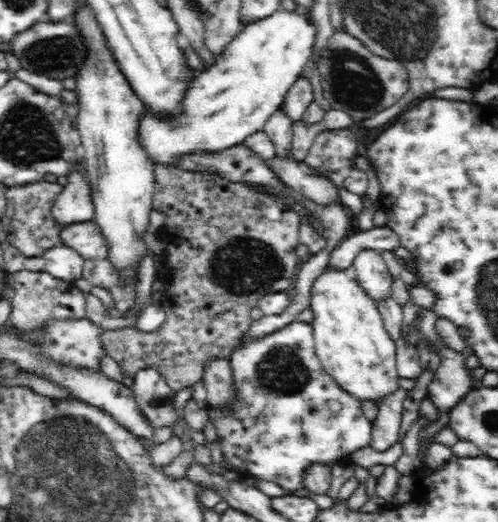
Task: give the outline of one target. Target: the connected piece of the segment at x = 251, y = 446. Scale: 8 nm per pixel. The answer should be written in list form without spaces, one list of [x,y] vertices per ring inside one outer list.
[[[293,322],[285,326],[283,329],[275,331],[261,338],[254,338],[242,333],[240,341],[232,348],[232,354],[228,358],[230,369],[232,369],[232,376],[234,378],[234,400],[228,404],[228,408],[214,408],[207,407],[208,420],[214,424],[218,443],[222,451],[223,461],[230,466],[227,470],[234,470],[241,474],[241,476],[250,476],[255,480],[264,480],[274,482],[280,486],[288,495],[299,496],[299,490],[305,488],[304,475],[305,470],[310,465],[328,465],[332,467],[336,463],[350,463],[352,464],[351,454],[369,446],[371,441],[371,422],[363,410],[362,400],[351,396],[338,383],[331,378],[331,376],[323,369],[320,359],[315,351],[314,337],[312,334],[312,325],[305,322]]]

